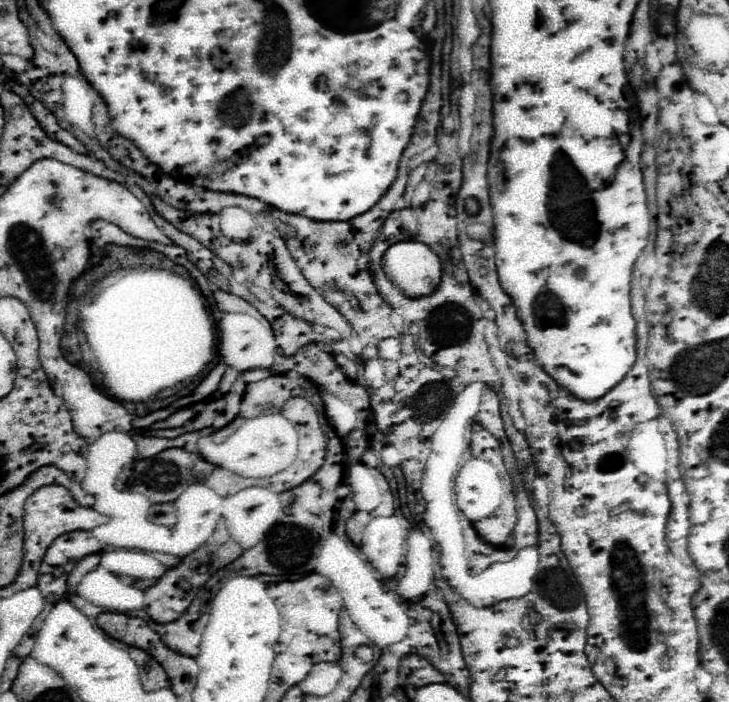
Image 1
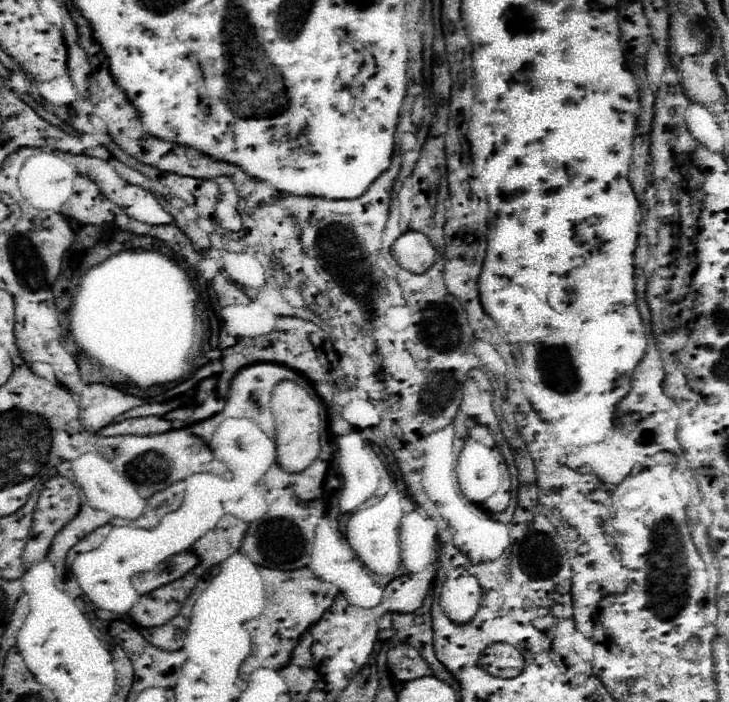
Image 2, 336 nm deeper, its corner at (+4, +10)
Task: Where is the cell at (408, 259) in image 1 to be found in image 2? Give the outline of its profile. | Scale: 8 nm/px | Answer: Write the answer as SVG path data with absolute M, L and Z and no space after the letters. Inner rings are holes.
M419 231L403 233L393 243L391 255L403 269L411 273L425 273L435 261L435 249L431 241Z

